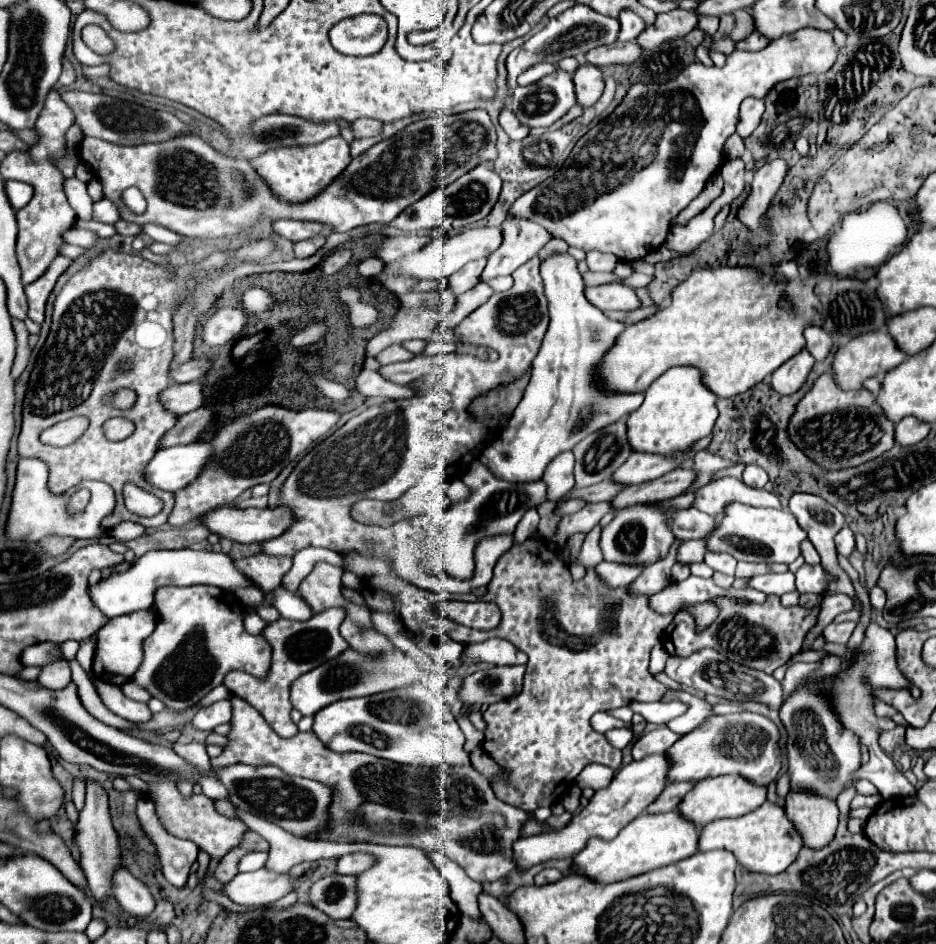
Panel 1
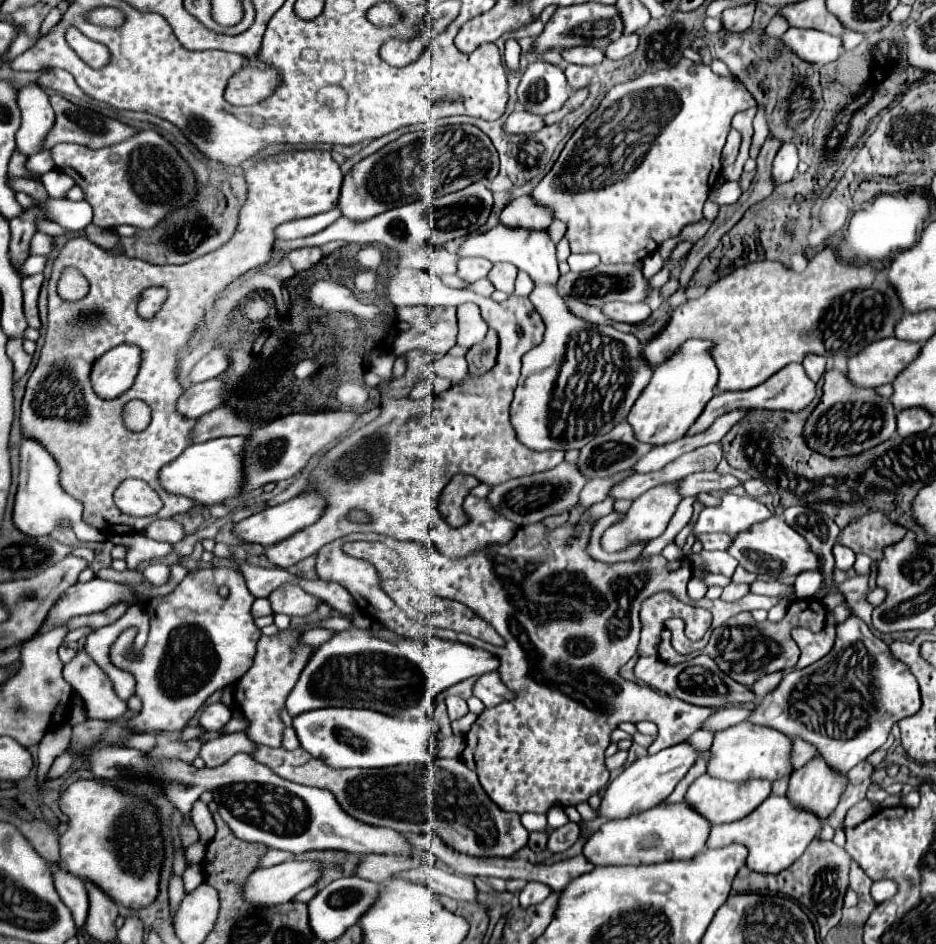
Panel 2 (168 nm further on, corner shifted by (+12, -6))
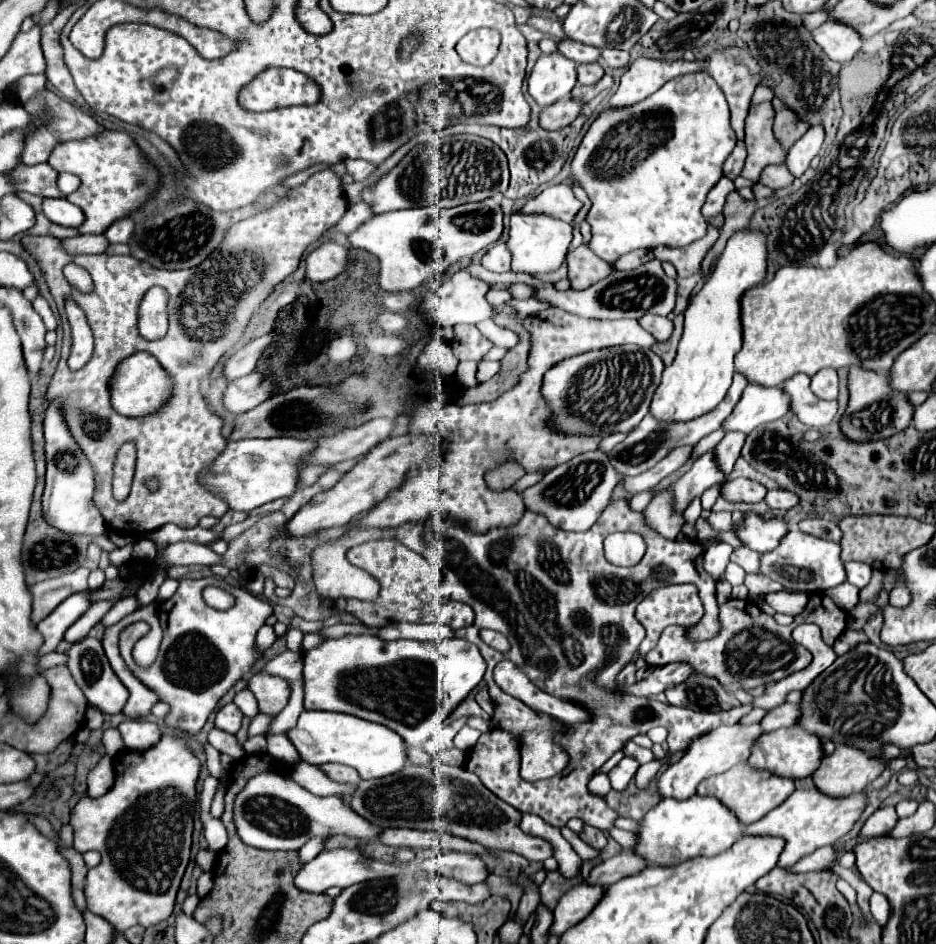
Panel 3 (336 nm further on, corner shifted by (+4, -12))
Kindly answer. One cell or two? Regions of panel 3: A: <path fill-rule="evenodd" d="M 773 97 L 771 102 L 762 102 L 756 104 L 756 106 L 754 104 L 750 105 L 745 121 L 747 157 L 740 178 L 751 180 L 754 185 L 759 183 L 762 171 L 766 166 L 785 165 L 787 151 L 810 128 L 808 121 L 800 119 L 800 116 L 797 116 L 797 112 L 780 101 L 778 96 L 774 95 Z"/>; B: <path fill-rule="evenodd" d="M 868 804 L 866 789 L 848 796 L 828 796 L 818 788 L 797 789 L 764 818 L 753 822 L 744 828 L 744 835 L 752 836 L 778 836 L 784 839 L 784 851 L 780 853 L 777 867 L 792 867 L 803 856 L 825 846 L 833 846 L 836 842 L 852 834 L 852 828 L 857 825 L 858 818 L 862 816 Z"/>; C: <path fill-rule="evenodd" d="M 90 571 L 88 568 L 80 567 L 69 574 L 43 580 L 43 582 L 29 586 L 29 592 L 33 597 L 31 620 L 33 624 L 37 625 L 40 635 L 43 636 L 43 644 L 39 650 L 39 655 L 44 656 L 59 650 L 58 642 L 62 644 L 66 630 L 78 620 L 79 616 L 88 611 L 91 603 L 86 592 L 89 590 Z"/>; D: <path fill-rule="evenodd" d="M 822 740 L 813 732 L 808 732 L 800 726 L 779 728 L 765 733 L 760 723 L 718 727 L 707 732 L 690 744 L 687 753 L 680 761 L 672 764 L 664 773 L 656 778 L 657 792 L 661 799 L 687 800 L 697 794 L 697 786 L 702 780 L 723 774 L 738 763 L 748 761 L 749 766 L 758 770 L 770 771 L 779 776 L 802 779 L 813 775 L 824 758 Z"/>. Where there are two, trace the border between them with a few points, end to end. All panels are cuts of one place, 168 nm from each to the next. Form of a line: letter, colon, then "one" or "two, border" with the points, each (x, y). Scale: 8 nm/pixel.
A: two, border (771, 102), (774, 111), (772, 118), (773, 134), (786, 151)
B: one
C: two, border (85, 592), (80, 590), (72, 593), (36, 624)
D: two, border (765, 733), (752, 745), (748, 760)

